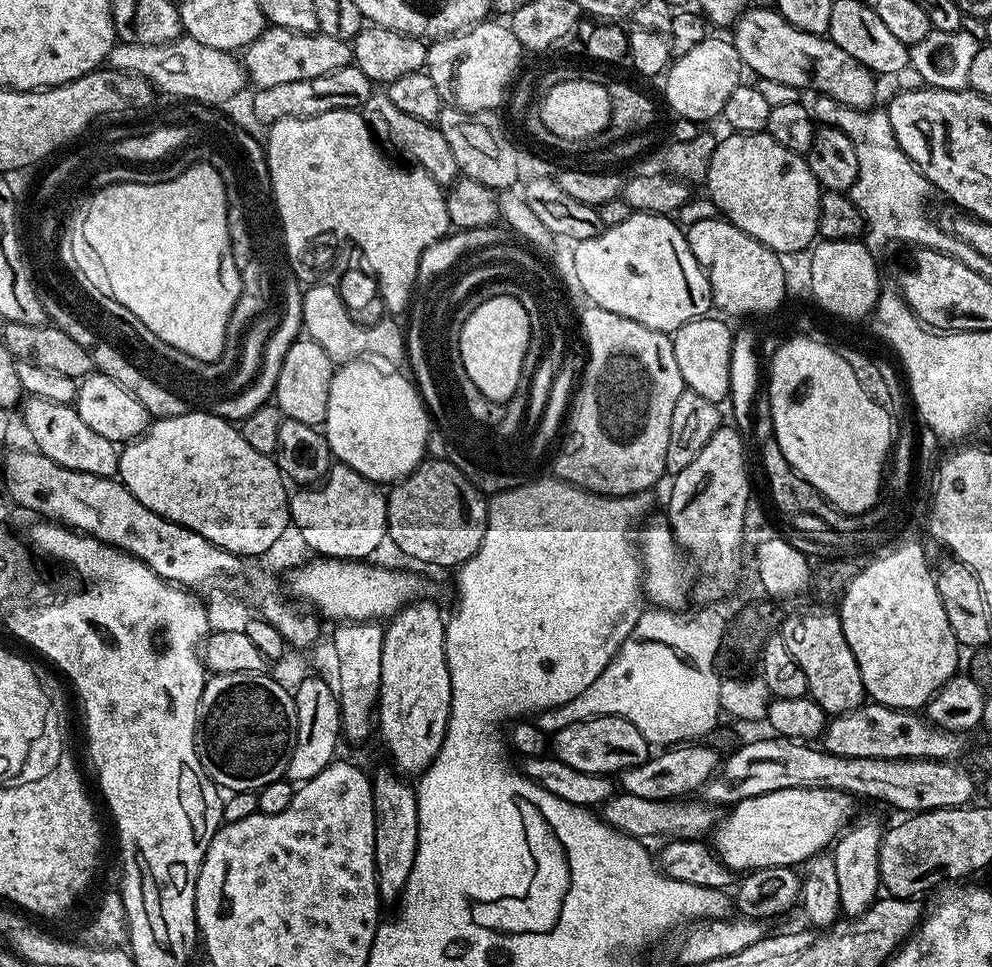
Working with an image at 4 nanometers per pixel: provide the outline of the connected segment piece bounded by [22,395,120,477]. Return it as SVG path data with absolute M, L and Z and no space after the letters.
M31 396L23 401L24 428L33 440L35 451L46 458L66 466L71 472L85 472L99 476L115 477L120 471L120 454L113 441L102 438L102 434L90 430L86 422L76 413L72 404L59 404L44 397Z

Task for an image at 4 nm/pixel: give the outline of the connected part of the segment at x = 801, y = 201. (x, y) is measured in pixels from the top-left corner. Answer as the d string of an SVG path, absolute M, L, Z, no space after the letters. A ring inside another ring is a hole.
M737 132L721 139L714 150L706 189L712 195L721 217L762 242L771 252L800 252L811 249L818 236L818 218L820 217L820 198L822 189L814 178L807 159L799 152L786 150L774 138L763 132Z

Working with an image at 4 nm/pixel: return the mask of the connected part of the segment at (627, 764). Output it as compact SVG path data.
M599 716L558 730L551 737L550 752L557 760L566 762L566 766L586 770L586 774L619 774L628 768L642 766L649 758L650 745L634 722L621 716Z

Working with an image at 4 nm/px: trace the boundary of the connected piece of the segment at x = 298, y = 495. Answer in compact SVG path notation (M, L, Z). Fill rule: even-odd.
M339 462L333 463L321 483L293 491L288 510L290 523L302 530L306 546L320 558L367 561L371 557L368 555L378 551L388 535L385 493L371 480Z

